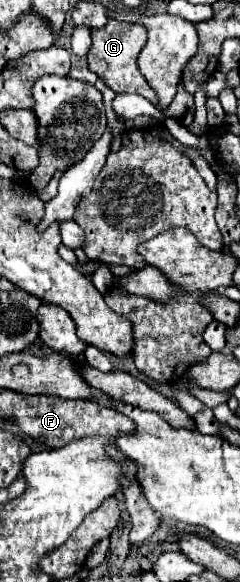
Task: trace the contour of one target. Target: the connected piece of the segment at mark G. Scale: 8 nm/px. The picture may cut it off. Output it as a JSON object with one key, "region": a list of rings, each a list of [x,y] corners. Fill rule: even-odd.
{"region":[[[109,19],[105,27],[93,29],[91,37],[93,37],[93,45],[87,53],[87,67],[95,71],[115,93],[139,93],[145,99],[149,99],[153,105],[157,105],[155,91],[151,89],[151,85],[147,85],[145,77],[139,73],[137,67],[137,55],[147,43],[147,27],[139,23]]]}

